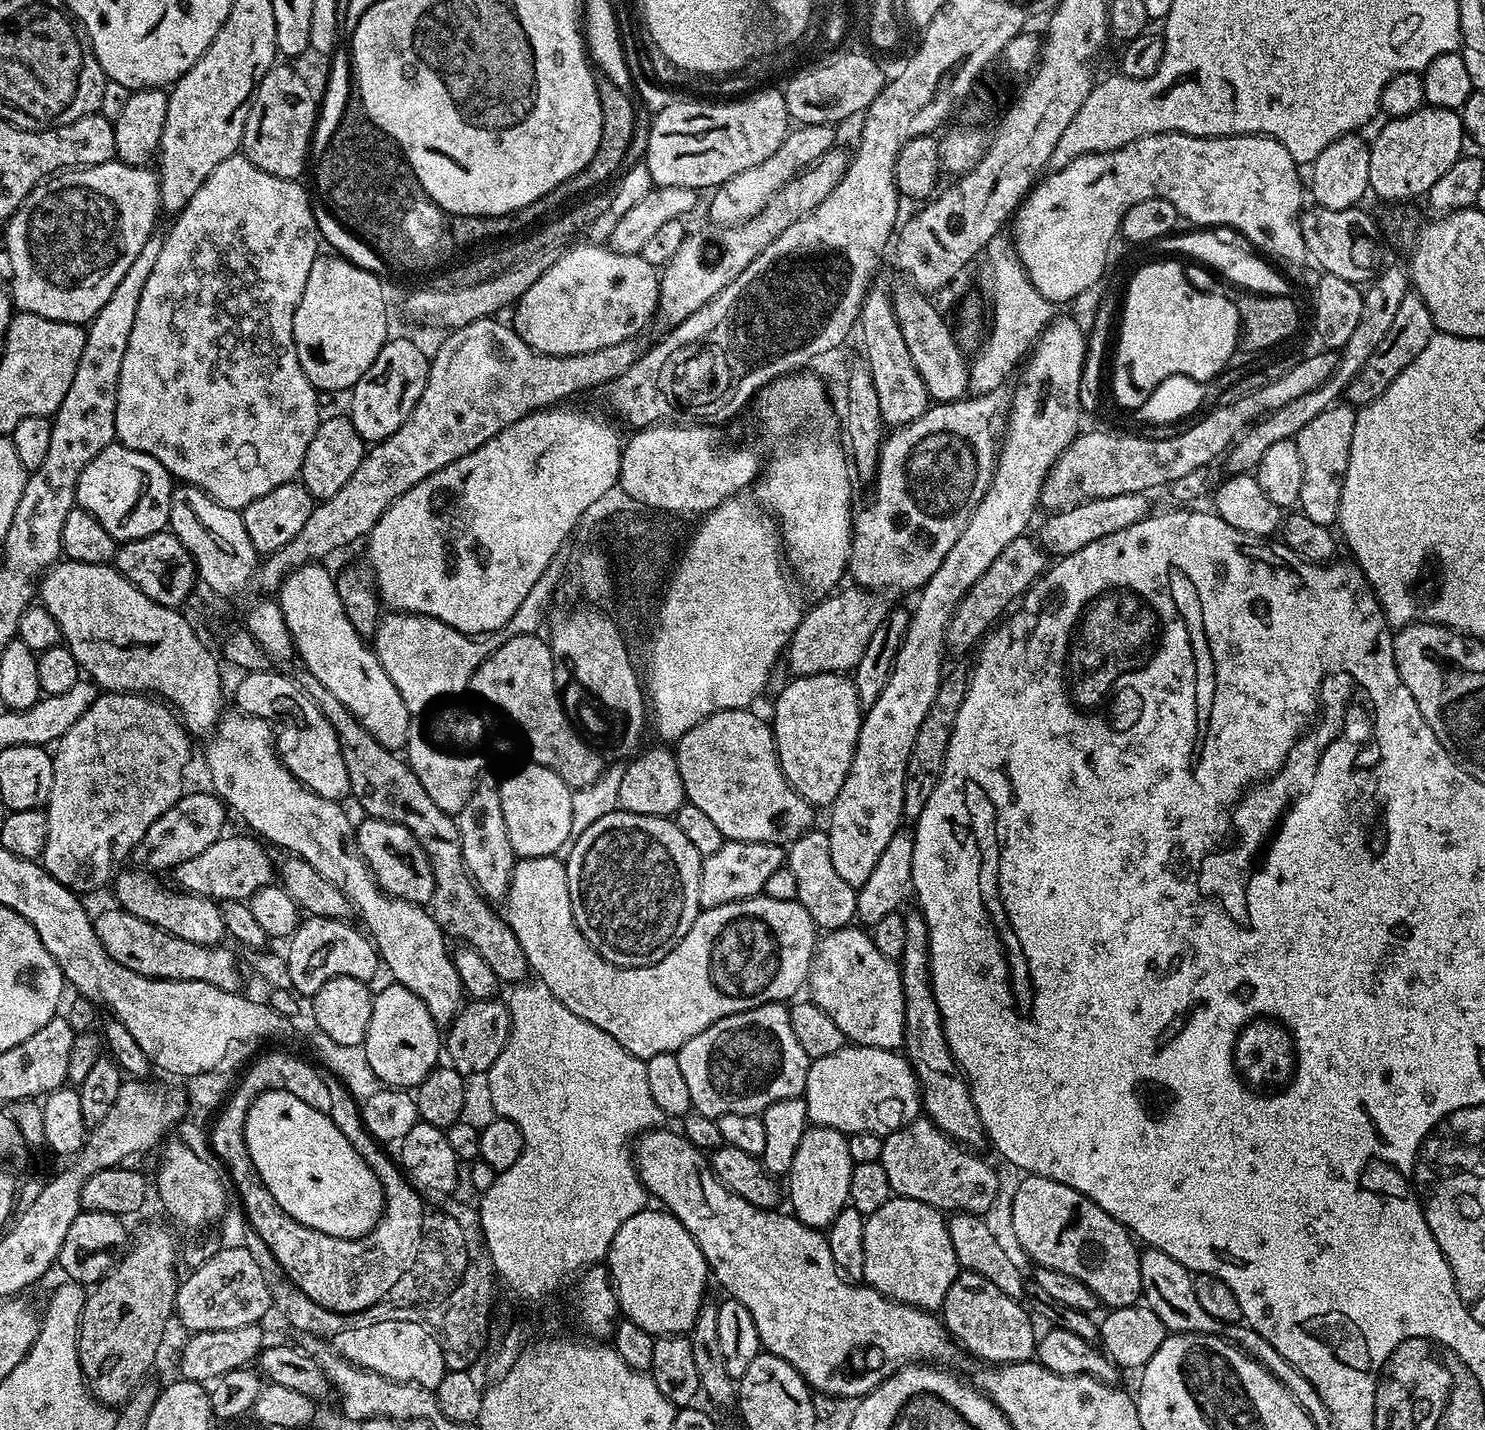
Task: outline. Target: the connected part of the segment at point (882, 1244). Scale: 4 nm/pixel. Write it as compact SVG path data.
M893 1195L864 1221L864 1279L869 1288L876 1288L883 1296L900 1304L913 1304L925 1310L943 1309L944 1299L958 1275L954 1246L950 1242L945 1213L926 1202Z

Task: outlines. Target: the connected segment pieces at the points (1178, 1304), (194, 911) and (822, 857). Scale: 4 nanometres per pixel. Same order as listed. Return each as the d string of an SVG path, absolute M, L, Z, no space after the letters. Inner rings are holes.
M1147 1247L1140 1252L1139 1274L1143 1301L1162 1319L1167 1331L1174 1334L1221 1335L1223 1325L1199 1305L1194 1293L1193 1273L1180 1262L1175 1262L1174 1258L1164 1251Z
M144 870L132 871L136 872L117 871L114 876L115 903L124 911L134 914L138 918L158 926L162 931L169 932L171 936L177 936L186 942L216 946L223 941L220 939L225 939L223 910L211 896L200 896L196 892L184 892L183 894L179 891L171 892L170 889L163 888L152 877L155 875Z
M809 830L793 840L786 848L786 866L798 882L796 899L810 914L817 929L835 930L847 928L856 920L857 889L850 887L834 870L834 858L830 858L830 838L827 831Z

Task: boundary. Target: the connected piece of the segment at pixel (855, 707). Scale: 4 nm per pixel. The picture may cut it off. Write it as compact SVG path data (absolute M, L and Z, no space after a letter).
M823 672L813 676L798 676L789 679L789 684L780 692L776 709L770 715L772 736L776 740L776 753L780 759L782 774L788 779L795 792L813 806L830 806L846 782L846 774L856 753L856 743L860 733L862 709L856 693L856 685L847 675L838 672Z

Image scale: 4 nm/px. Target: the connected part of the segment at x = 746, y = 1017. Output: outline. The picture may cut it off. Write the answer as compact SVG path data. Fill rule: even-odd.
M780 1002L763 1004L754 1010L730 1014L706 1026L702 1034L694 1034L694 1038L683 1044L675 1055L682 1075L686 1077L693 1109L713 1118L726 1114L755 1116L765 1112L774 1102L791 1096L800 1096L804 1091L810 1063L806 1050L802 1050L802 1046L798 1046L798 1038L794 1038L794 1026L790 1026L788 1008Z

